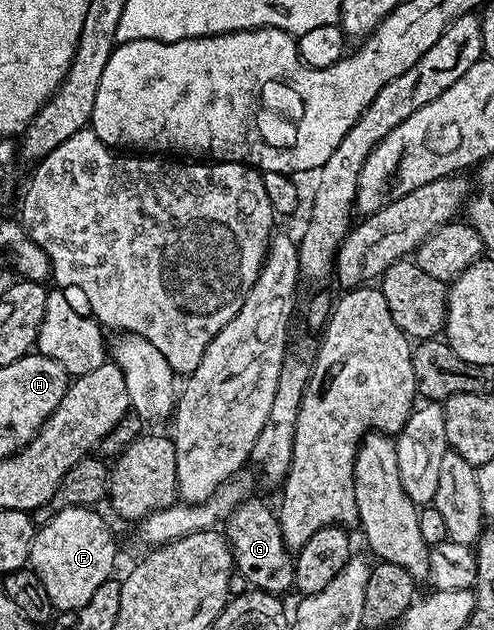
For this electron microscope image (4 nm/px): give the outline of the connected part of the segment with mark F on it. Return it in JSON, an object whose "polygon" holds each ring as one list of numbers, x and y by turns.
{"polygon":[[77,505,60,511,48,523,37,526,32,539,29,568,44,583,48,599,55,610,78,610,95,594,96,587,115,576,114,560,118,549,104,518,94,507]]}

